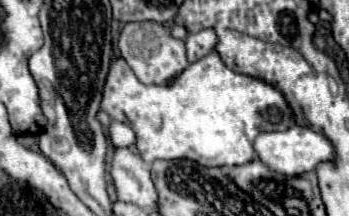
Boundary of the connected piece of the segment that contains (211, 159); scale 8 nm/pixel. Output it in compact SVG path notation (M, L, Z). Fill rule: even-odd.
M216 51L188 65L168 87L144 85L124 59L112 63L102 97L102 111L136 131L136 147L144 161L190 159L204 167L244 165L256 159L252 141L264 131L296 125L292 107L274 85L228 69Z

